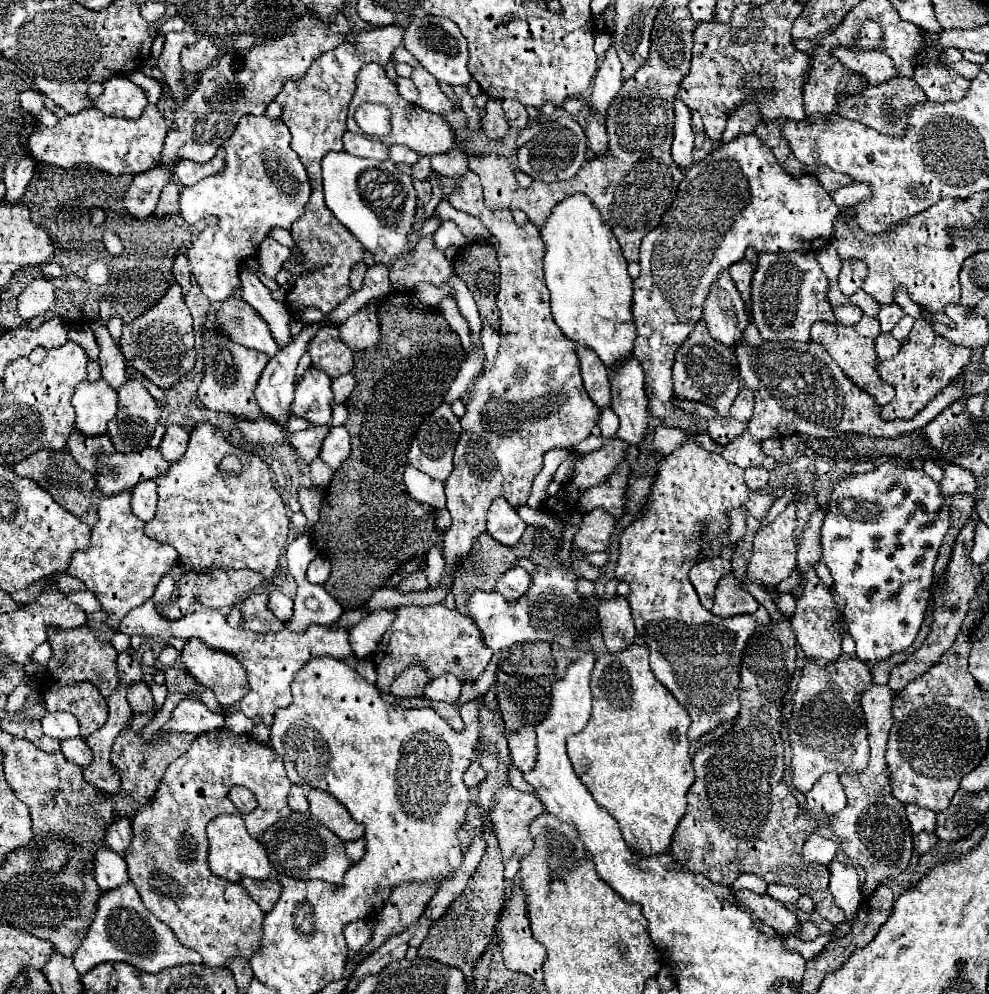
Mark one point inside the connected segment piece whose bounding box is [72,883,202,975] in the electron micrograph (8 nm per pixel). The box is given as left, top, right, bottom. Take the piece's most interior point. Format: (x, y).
(124, 930)

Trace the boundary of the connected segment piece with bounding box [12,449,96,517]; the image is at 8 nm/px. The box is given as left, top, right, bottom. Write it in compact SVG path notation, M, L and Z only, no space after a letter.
M42 449L38 453L32 453L28 459L16 463L12 469L20 477L30 477L32 481L36 481L44 491L48 491L52 495L52 499L56 503L60 503L72 515L84 517L88 513L88 509L92 505L92 495L96 489L96 475L80 469L80 465L76 465L76 461L70 457L68 451L52 453L50 449Z

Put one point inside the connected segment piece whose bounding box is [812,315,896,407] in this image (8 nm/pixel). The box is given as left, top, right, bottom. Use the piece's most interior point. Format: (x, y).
(852, 348)

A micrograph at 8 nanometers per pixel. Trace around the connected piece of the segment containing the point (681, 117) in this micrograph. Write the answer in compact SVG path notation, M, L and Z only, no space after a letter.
M674 99L674 141L672 141L672 157L680 167L692 165L692 149L694 149L694 131L690 123L690 109L684 101Z

